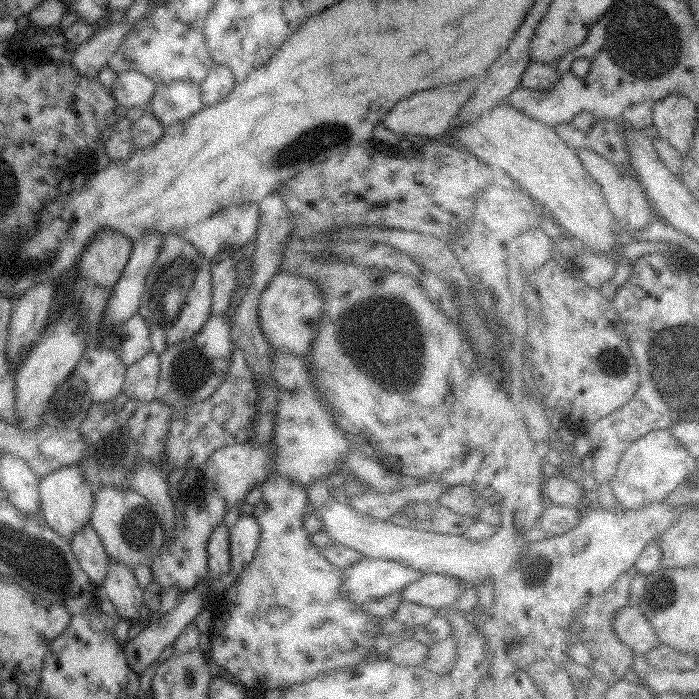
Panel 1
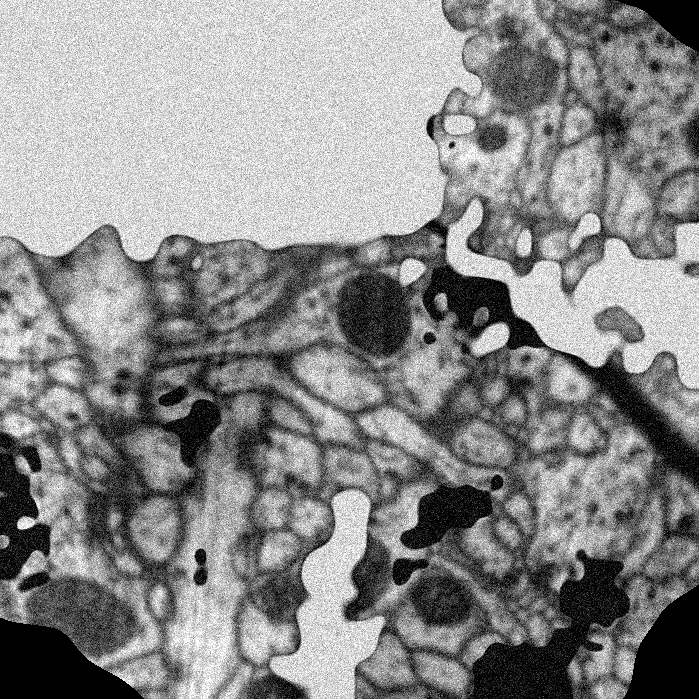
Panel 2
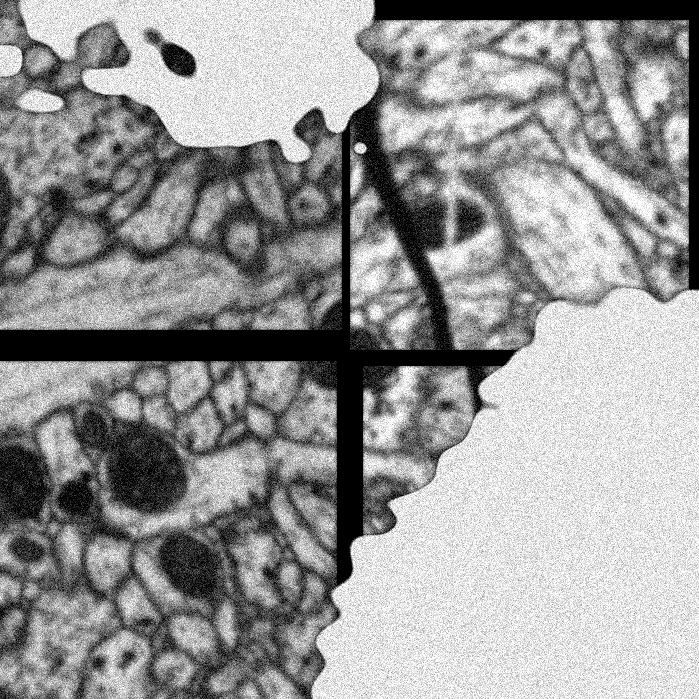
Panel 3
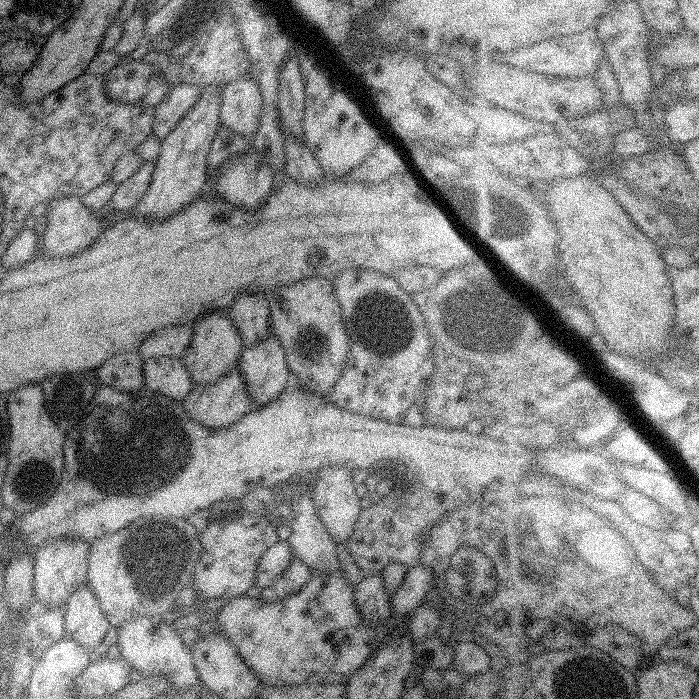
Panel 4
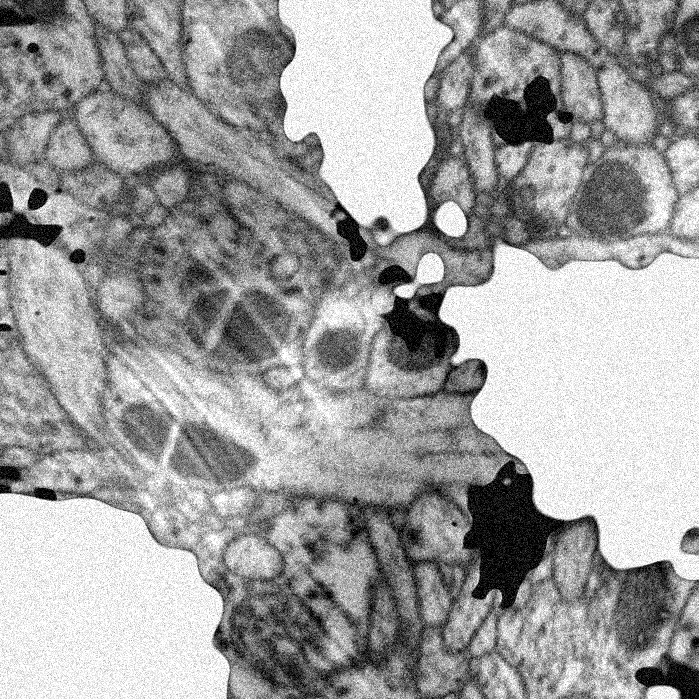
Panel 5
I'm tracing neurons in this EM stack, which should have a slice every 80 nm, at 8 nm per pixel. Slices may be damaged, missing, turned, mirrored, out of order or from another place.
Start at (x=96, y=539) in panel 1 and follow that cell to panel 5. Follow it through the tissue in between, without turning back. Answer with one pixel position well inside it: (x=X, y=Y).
(x=688, y=161)

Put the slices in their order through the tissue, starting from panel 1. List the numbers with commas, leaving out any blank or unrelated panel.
1, 2, 3, 4, 5

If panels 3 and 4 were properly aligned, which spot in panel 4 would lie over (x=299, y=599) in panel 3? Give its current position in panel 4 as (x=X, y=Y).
(x=269, y=579)

